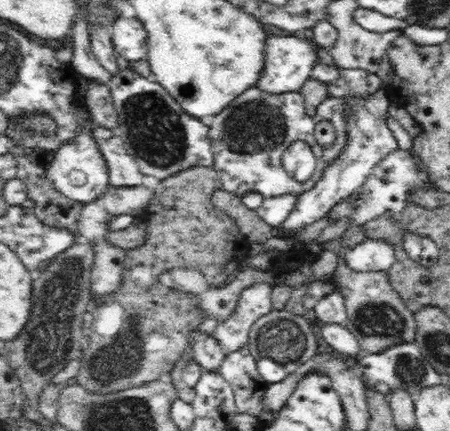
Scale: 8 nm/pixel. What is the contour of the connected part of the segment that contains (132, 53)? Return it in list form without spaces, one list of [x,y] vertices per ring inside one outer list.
[[[117,18],[114,21],[112,44],[117,55],[129,62],[146,60],[148,33],[137,18]]]

